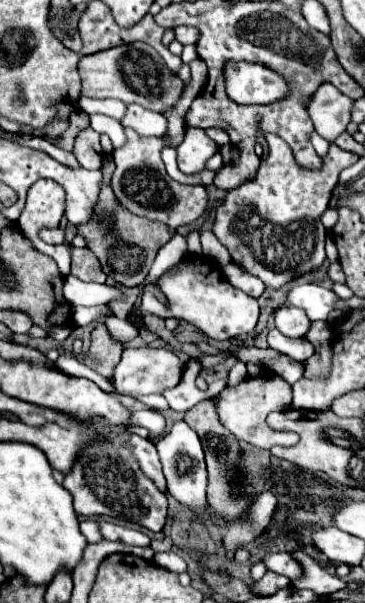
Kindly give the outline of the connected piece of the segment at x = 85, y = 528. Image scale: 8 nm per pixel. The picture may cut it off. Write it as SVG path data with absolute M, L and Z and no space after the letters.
M82 520L80 522L80 532L84 534L84 538L88 542L100 542L102 540L102 534L100 534L100 528L94 520Z

